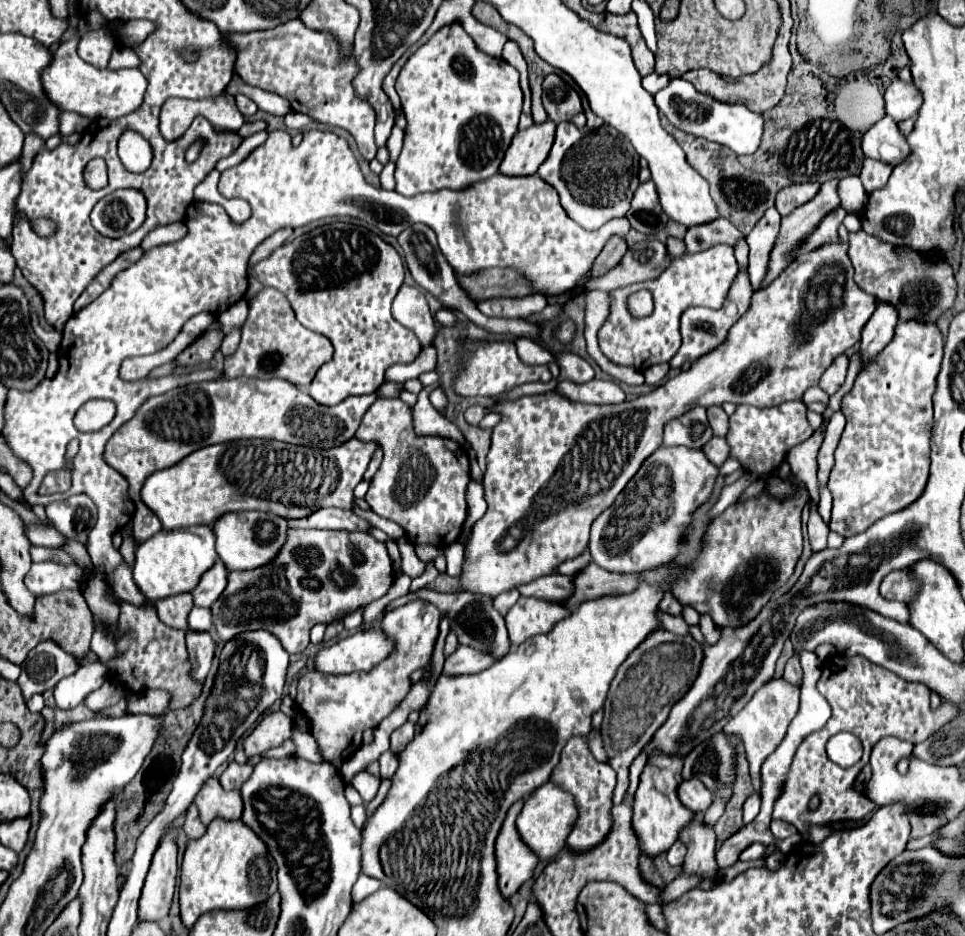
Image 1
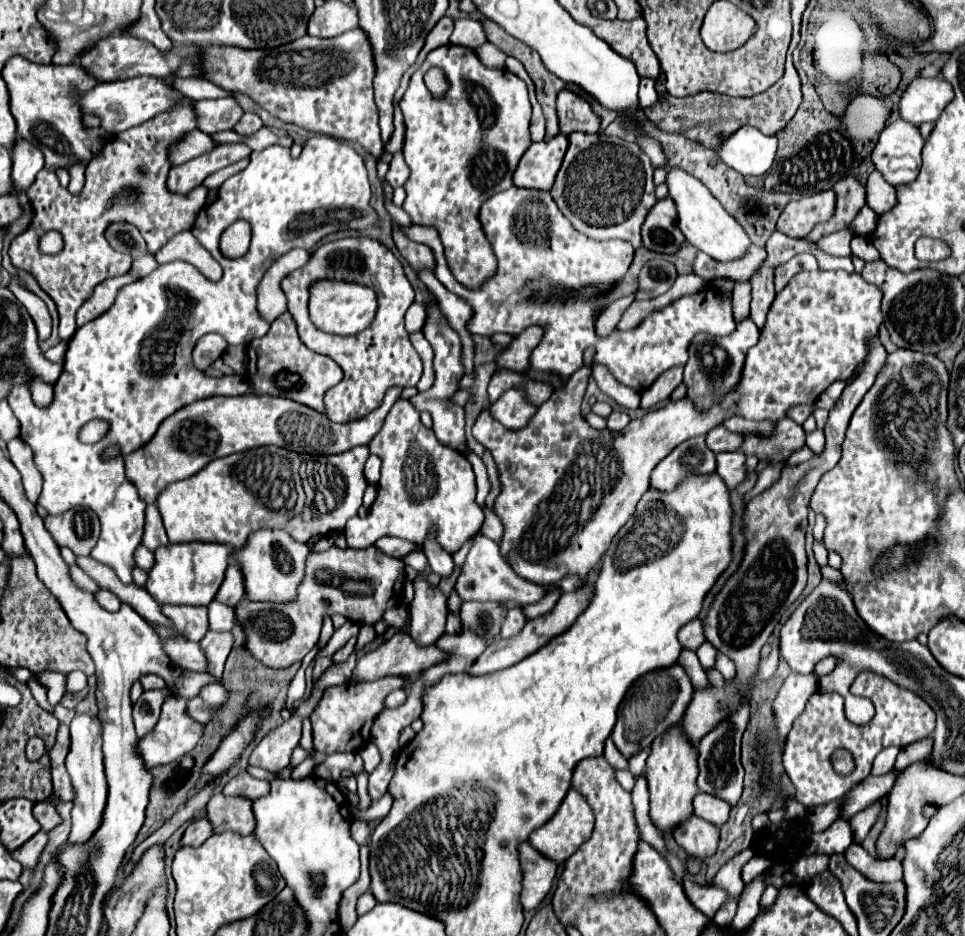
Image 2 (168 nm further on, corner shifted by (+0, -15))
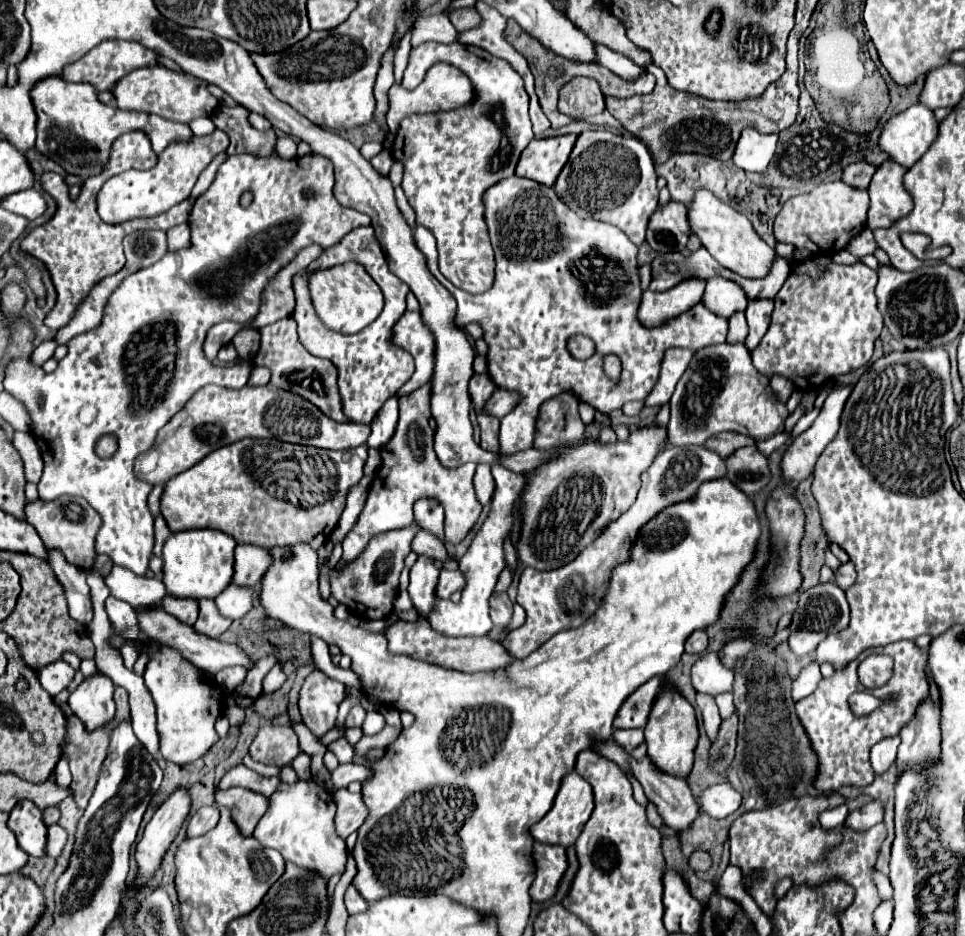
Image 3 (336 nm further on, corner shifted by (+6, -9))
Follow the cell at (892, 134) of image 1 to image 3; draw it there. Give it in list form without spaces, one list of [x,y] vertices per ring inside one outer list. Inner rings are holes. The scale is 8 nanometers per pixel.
[[[922,104],[894,114],[882,128],[878,146],[896,164],[910,168],[932,144],[938,132],[934,112]]]

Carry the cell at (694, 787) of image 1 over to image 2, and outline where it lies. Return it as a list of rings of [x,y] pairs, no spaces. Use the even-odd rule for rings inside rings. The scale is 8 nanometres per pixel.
[[[700,792],[694,798],[694,814],[702,816],[704,820],[710,820],[716,826],[722,826],[730,816],[730,804],[726,804],[722,798]]]

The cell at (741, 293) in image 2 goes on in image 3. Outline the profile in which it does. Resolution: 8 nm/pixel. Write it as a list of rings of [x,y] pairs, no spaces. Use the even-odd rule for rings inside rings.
[[[734,312],[730,316],[730,332],[728,332],[728,342],[744,342],[748,334],[748,324],[744,312]]]

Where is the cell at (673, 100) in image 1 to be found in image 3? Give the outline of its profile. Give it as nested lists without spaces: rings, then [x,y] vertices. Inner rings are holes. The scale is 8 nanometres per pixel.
[[[744,128],[738,138],[732,162],[746,172],[764,172],[774,156],[776,142],[778,134],[760,134],[754,128]]]

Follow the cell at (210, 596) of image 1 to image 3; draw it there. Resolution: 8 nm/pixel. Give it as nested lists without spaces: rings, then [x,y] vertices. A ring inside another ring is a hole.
[[[238,544],[234,550],[234,576],[232,584],[258,588],[262,574],[270,564],[270,554],[266,548],[254,544]]]

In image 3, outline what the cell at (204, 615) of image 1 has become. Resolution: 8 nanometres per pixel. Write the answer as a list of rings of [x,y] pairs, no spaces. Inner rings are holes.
[[[230,584],[228,590],[222,590],[216,598],[216,608],[224,618],[242,618],[250,608],[252,608],[252,590],[250,588],[240,588]]]

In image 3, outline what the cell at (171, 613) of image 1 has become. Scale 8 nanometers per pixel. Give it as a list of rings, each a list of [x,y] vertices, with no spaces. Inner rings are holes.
[[[168,596],[168,598],[164,598],[162,608],[168,614],[176,616],[180,622],[188,624],[188,626],[192,626],[196,622],[196,618],[198,618],[198,602],[192,600],[192,598],[174,598],[174,596]]]

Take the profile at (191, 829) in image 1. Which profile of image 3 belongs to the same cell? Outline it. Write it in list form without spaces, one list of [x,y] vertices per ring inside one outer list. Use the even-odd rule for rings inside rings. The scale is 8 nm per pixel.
[[[202,806],[200,810],[196,810],[188,822],[186,834],[188,836],[202,836],[206,832],[210,832],[216,824],[218,824],[218,808],[216,806]]]

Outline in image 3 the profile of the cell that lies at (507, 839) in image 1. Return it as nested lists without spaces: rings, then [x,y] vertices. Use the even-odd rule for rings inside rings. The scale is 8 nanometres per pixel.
[[[534,842],[532,858],[536,862],[536,878],[530,886],[530,898],[532,902],[546,902],[554,896],[556,886],[568,866],[566,850],[562,846]]]

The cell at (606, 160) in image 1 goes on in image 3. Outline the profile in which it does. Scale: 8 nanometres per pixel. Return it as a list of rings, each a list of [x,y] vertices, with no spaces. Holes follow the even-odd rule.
[[[586,130],[576,138],[576,146],[572,148],[572,154],[564,170],[558,174],[554,190],[560,196],[560,200],[566,202],[570,210],[574,210],[580,218],[594,218],[594,220],[618,226],[636,246],[644,242],[648,218],[658,206],[656,172],[654,172],[654,162],[648,148],[644,146],[644,142],[636,138],[616,136],[608,130]]]

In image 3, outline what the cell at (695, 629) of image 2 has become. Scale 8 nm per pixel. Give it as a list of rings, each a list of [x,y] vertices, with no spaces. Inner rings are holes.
[[[694,630],[686,640],[686,652],[690,654],[700,654],[706,650],[706,646],[708,646],[708,638],[704,630]]]

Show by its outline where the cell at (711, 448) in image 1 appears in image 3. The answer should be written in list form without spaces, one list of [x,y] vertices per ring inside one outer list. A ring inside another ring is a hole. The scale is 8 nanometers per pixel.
[[[744,446],[736,450],[736,454],[726,458],[726,468],[728,480],[746,494],[756,494],[770,480],[766,456],[762,456],[756,446]]]

